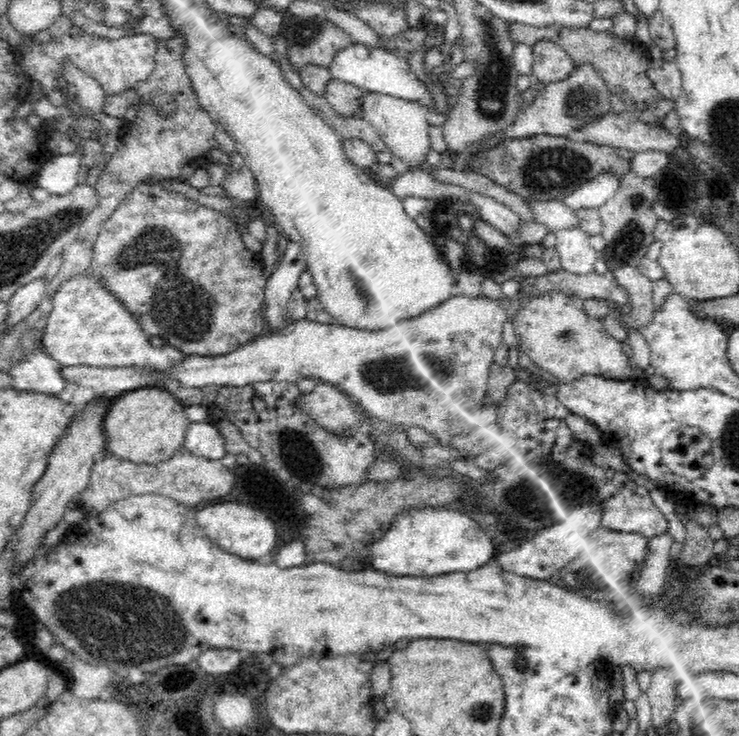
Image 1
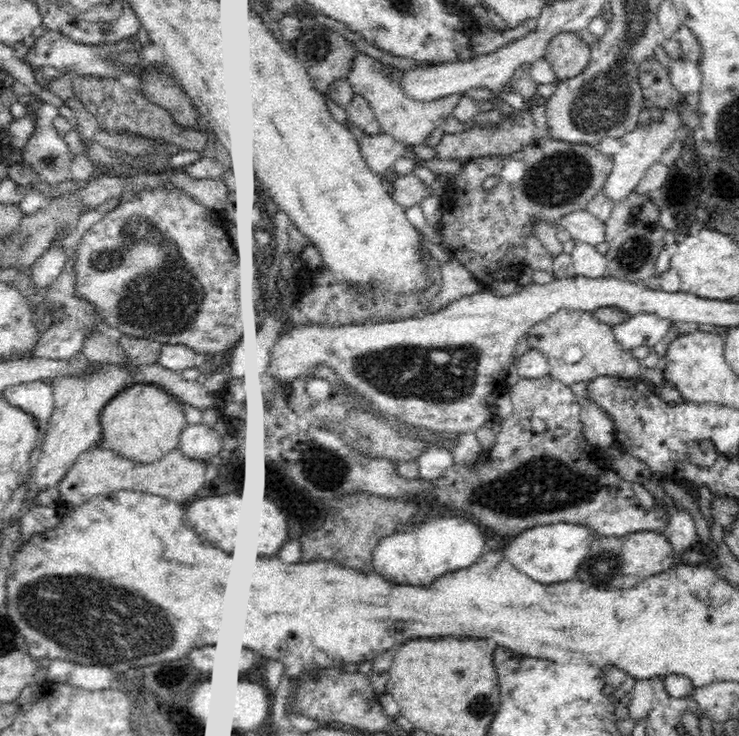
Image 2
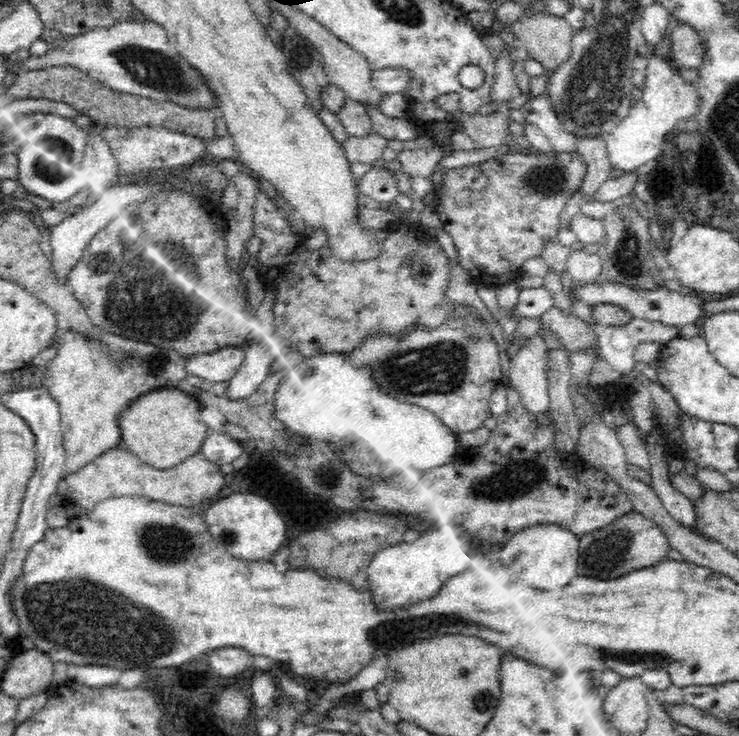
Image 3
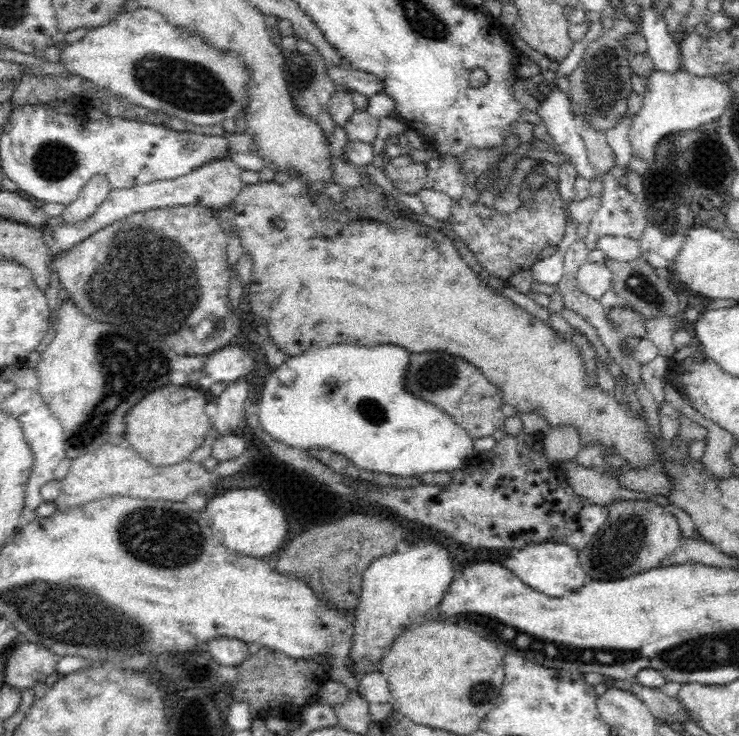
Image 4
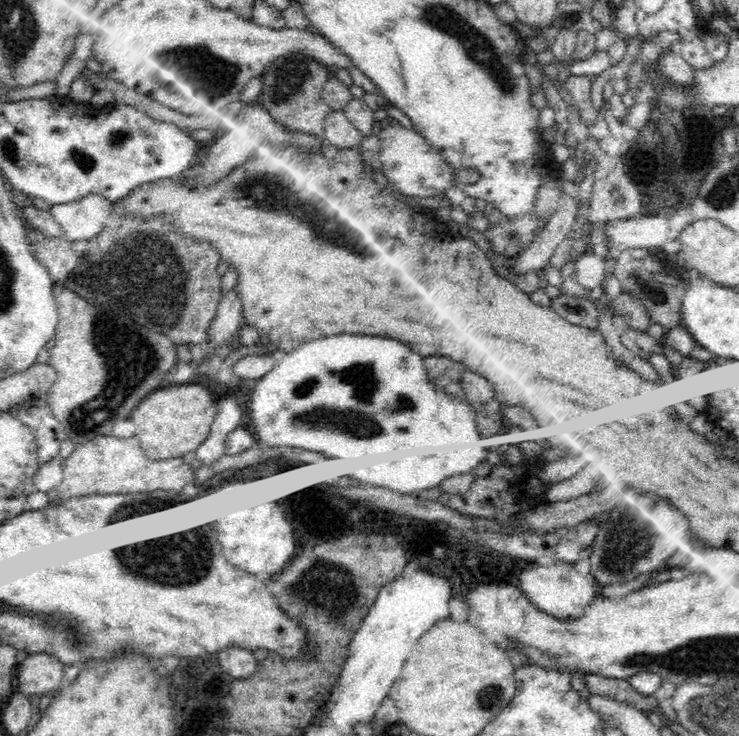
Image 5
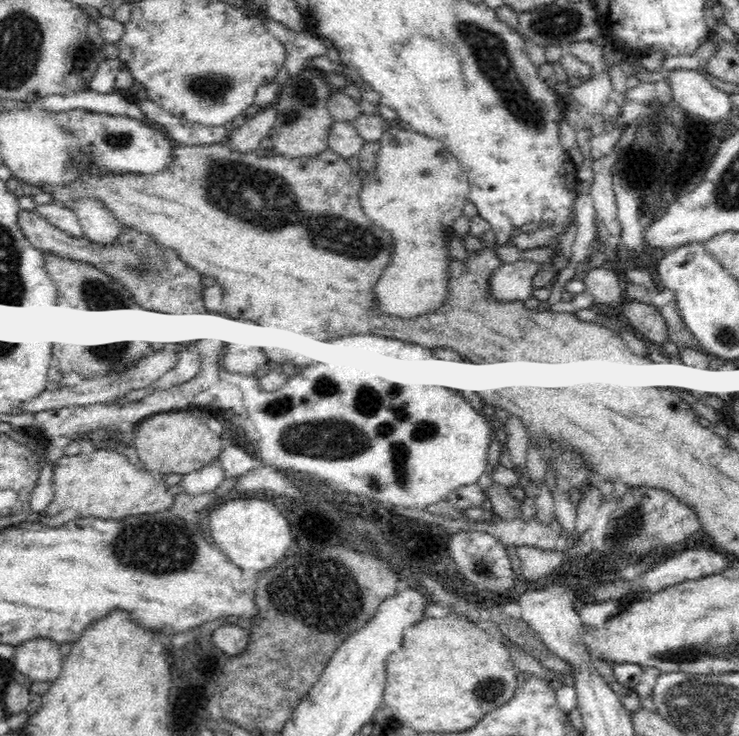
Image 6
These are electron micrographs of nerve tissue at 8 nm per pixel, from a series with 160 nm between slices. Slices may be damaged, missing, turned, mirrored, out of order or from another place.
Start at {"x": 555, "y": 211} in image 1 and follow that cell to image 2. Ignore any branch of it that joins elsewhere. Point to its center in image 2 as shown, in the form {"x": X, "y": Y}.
{"x": 584, "y": 227}

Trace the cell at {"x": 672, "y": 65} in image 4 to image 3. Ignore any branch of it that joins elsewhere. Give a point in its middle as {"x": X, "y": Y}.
{"x": 654, "y": 25}

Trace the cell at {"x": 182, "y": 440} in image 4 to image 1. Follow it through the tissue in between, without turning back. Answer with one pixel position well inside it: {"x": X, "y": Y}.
{"x": 147, "y": 425}

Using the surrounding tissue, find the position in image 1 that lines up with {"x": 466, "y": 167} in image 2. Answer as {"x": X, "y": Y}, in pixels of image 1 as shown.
{"x": 454, "y": 163}

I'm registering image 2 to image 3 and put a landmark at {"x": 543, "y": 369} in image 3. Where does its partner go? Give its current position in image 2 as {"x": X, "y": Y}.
{"x": 552, "y": 373}

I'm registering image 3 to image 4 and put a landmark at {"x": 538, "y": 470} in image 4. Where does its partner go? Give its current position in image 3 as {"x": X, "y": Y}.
{"x": 535, "y": 466}

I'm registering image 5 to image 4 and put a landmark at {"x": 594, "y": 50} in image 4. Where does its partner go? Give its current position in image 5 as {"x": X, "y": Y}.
{"x": 589, "y": 38}

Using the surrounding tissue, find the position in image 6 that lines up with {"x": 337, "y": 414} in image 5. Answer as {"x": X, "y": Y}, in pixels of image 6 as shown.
{"x": 335, "y": 431}

